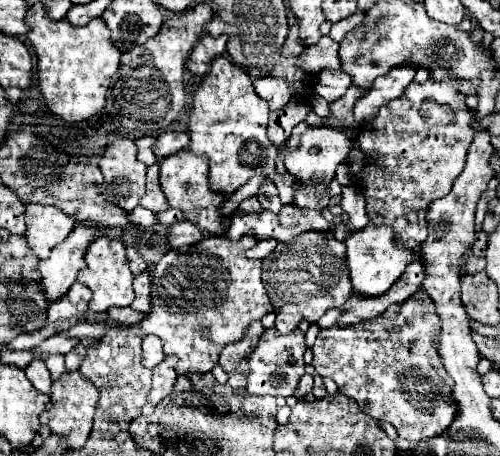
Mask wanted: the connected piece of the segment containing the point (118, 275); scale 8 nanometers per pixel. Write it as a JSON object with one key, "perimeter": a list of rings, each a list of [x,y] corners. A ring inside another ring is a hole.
{"perimeter":[[[101,236],[89,246],[85,260],[87,260],[87,270],[81,270],[77,280],[93,292],[89,310],[105,312],[111,306],[131,306],[131,302],[135,300],[135,292],[133,292],[133,274],[129,270],[127,256],[125,256],[125,246],[119,240]]]}

